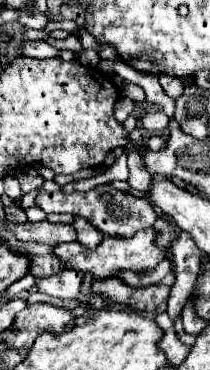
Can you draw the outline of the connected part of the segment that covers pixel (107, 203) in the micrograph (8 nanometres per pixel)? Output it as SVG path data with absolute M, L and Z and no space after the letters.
M100 184L88 192L72 192L72 194L40 192L36 196L36 206L40 210L44 210L46 214L64 212L64 214L82 216L88 222L92 222L92 226L96 226L96 230L100 230L104 236L116 236L116 238L130 238L138 230L152 228L156 222L156 212L152 210L152 206L146 200L136 198L132 194L118 192L110 184Z

